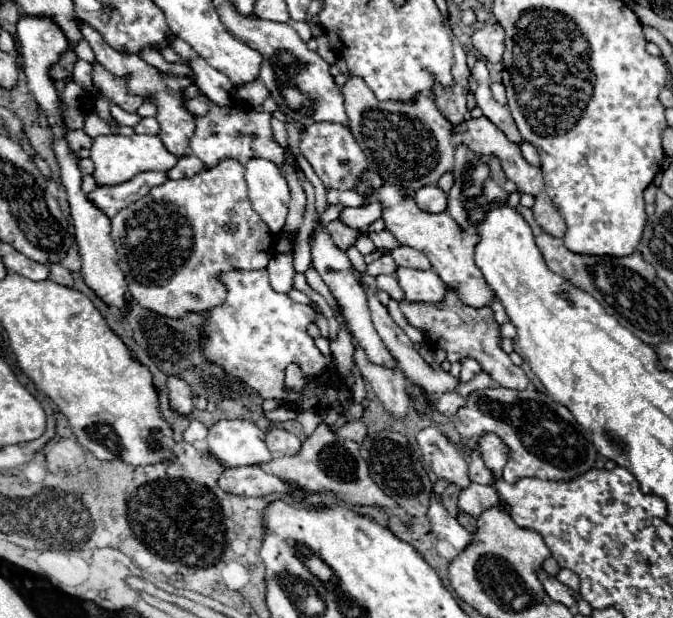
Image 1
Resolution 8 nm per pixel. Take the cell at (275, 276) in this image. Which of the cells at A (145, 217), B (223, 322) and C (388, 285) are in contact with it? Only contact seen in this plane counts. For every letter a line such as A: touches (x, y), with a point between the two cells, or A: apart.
A: touches (269, 259)
B: touches (270, 284)
C: apart

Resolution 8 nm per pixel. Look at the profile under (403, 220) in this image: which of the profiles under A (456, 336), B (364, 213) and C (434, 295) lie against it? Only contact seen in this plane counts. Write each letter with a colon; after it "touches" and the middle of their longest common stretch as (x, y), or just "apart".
A: touches (465, 304)
B: touches (382, 205)
C: touches (441, 278)

